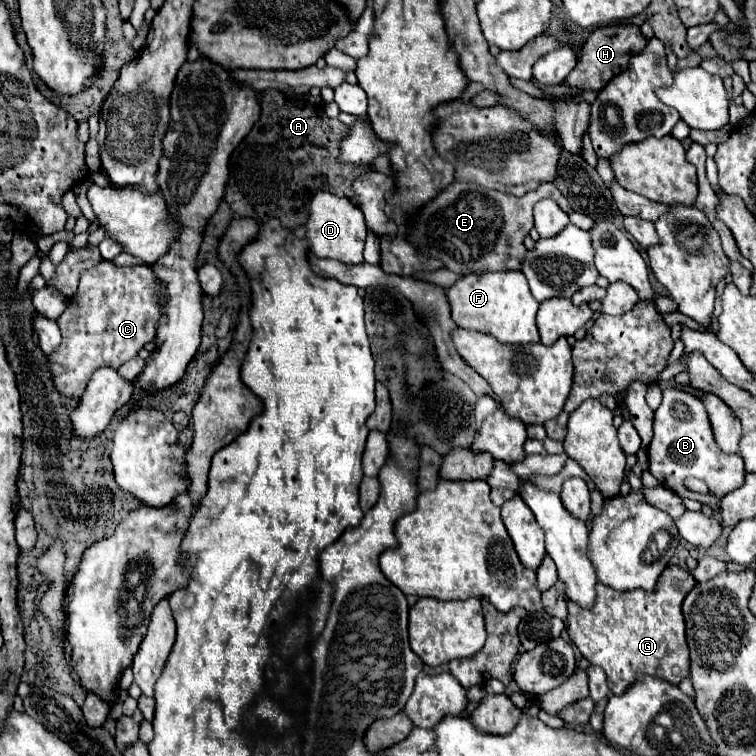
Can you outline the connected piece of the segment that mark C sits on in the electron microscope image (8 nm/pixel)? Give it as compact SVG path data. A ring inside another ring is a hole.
M102 260L94 268L86 270L80 276L76 296L70 298L66 312L56 320L60 330L62 330L62 344L60 344L60 348L56 348L56 352L52 352L52 356L46 356L48 358L48 372L56 384L56 390L62 396L80 398L86 382L90 380L90 376L98 368L116 370L126 360L134 358L142 350L144 344L152 342L156 336L156 322L160 318L160 306L158 306L160 292L162 292L162 286L156 282L152 270L146 266L118 268L112 262Z

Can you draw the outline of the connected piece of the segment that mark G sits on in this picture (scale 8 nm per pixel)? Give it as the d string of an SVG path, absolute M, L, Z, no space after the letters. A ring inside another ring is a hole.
M668 566L652 592L636 590L622 594L598 582L598 596L590 610L568 600L566 630L570 640L590 664L604 668L612 694L624 694L626 688L638 680L638 674L658 676L674 686L690 676L682 602L694 584L696 580L690 572L680 570L678 566Z

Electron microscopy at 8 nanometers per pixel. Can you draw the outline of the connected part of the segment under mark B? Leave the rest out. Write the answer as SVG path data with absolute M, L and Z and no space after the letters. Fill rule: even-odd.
M666 388L662 404L654 412L654 438L648 446L648 460L650 460L650 474L658 478L658 482L664 488L670 488L676 492L680 498L692 498L698 500L712 510L720 508L720 498L744 484L744 462L737 454L724 454L720 452L718 444L714 442L710 420L706 416L706 408L700 398L676 390L676 388ZM686 476L696 476L706 482L708 494L696 494L684 488L682 480Z

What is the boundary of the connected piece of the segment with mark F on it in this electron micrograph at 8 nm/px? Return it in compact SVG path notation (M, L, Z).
M522 272L468 274L448 290L448 302L452 306L452 320L460 328L492 334L502 344L532 344L540 340L536 328L536 312L540 304L530 294L528 280Z

